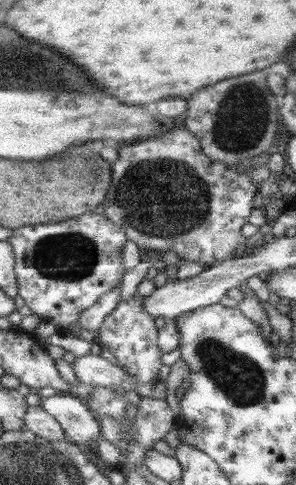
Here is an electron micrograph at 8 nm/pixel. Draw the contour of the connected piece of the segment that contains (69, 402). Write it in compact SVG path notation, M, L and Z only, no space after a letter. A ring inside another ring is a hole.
M59 392L51 397L40 398L39 404L56 417L68 440L95 449L93 443L102 438L102 424L85 400L74 394Z

